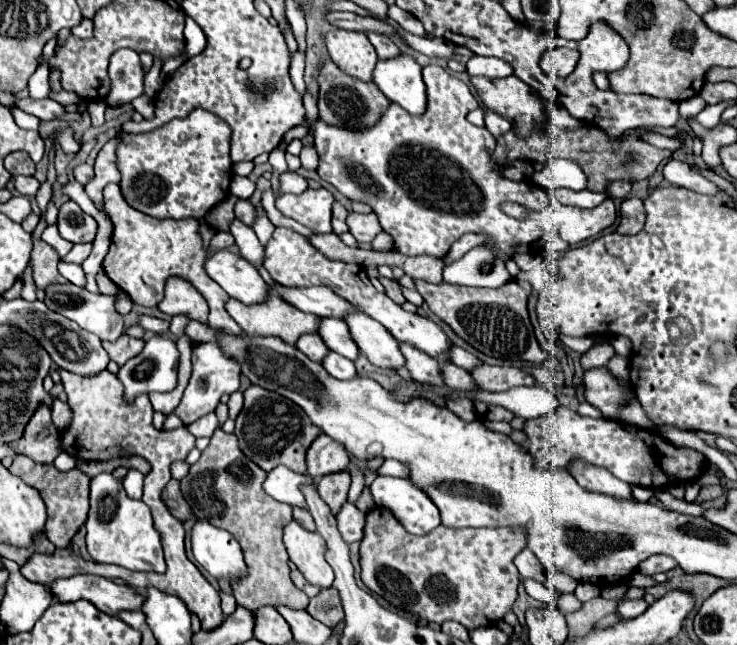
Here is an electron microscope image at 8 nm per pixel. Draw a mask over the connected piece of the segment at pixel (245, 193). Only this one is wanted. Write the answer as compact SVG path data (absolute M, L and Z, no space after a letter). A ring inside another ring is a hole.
M234 176L232 180L232 186L230 186L230 194L236 196L236 198L250 198L252 192L256 190L256 184L248 178L242 178L242 176Z

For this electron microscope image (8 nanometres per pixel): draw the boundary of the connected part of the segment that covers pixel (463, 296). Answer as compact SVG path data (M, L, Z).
M514 278L496 290L468 288L468 286L448 284L448 282L430 284L424 280L414 280L414 286L422 294L428 308L478 352L494 358L526 360L534 364L546 360L546 352L542 350L542 346L534 336L526 310L526 302L532 292L532 286L528 282Z

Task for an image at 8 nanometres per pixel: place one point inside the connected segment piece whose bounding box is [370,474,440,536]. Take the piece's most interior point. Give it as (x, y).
(412, 506)

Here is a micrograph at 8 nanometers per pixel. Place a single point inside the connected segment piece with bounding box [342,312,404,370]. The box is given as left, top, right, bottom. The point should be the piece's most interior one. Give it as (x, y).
(373, 341)

